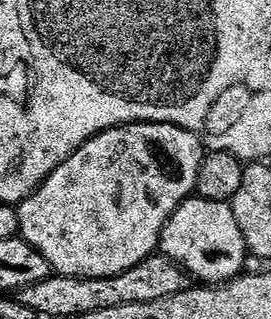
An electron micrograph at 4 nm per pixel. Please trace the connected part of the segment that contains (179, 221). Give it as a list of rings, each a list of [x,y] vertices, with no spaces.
[[[189,198],[166,222],[160,235],[159,251],[184,269],[193,281],[204,286],[221,286],[231,283],[245,271],[244,263],[250,260],[242,230],[234,219],[231,203]]]

